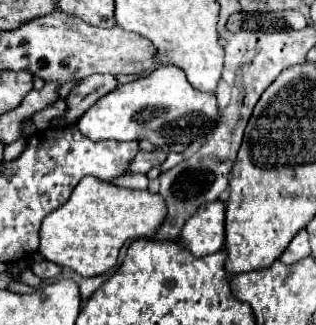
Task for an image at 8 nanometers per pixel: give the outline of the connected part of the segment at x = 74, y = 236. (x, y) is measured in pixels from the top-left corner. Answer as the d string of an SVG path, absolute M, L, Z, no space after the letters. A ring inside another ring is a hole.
M83 177L69 201L55 209L41 227L39 253L61 267L71 267L83 277L109 271L117 263L119 249L129 239L155 237L167 217L167 205L149 189L127 189L95 177Z

